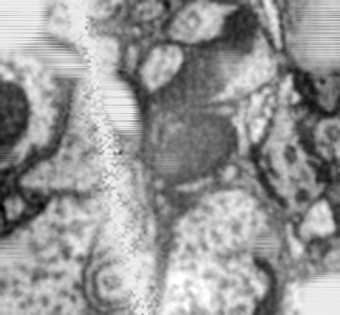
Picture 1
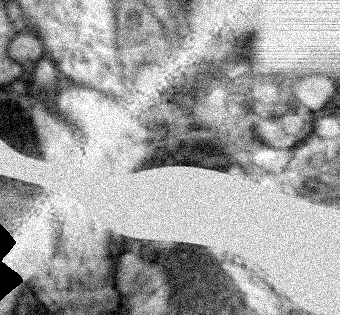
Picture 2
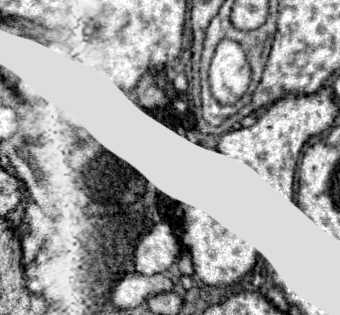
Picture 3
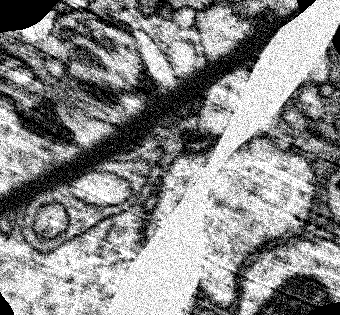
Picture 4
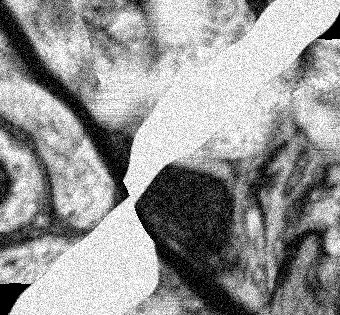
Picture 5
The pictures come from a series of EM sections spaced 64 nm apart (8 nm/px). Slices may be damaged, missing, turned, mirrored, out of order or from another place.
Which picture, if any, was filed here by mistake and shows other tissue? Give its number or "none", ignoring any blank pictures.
none

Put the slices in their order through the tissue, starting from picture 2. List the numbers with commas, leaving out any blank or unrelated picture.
2, 4, 3, 1, 5

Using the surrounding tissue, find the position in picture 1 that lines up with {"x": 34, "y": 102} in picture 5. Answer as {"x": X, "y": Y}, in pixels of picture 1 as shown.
{"x": 63, "y": 174}

